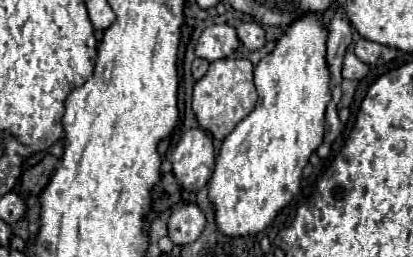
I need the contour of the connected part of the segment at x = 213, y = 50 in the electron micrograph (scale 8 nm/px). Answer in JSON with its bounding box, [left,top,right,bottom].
[194,24,240,62]

